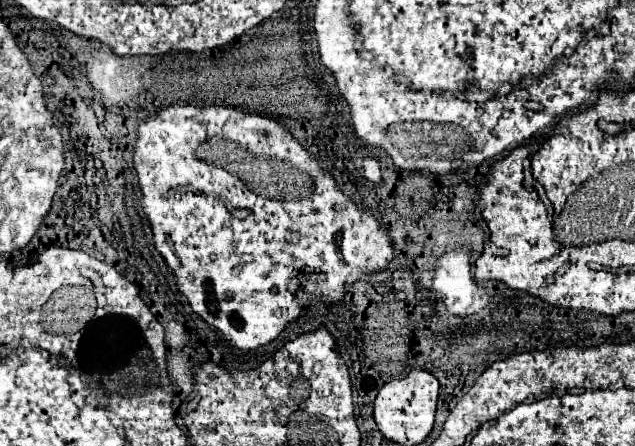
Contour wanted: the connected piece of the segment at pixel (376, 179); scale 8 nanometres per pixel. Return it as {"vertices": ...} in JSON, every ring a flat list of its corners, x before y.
{"vertices":[[366,158,364,160,364,176,374,182,374,184,382,184,382,176,380,176,380,166,374,158]]}

